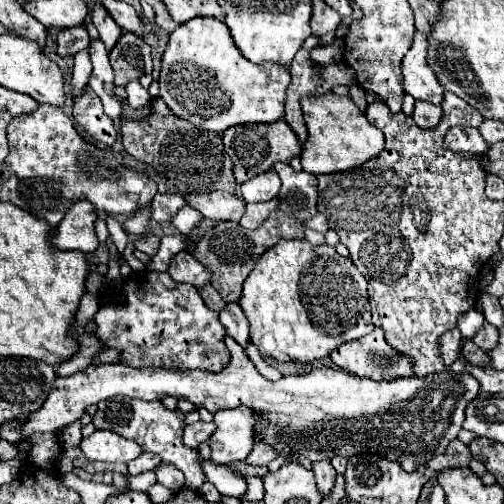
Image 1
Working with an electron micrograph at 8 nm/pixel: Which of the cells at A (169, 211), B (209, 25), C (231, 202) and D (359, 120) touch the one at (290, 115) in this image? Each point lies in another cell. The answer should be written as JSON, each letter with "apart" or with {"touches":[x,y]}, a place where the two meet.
{"A":"apart","B":{"touches":[286,91]},"C":"apart","D":{"touches":[302,111]}}

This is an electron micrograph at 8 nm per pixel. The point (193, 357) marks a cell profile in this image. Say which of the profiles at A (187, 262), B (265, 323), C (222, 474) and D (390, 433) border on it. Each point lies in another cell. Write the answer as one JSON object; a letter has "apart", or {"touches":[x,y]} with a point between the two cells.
{"A":{"touches":[180,282]},"B":"apart","C":"apart","D":{"touches":[184,369]}}

